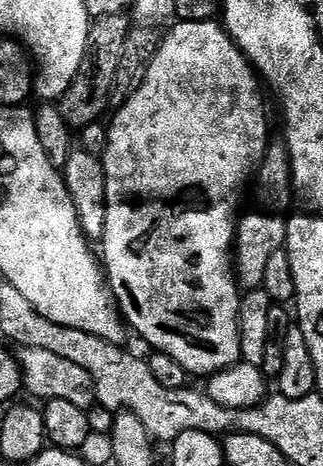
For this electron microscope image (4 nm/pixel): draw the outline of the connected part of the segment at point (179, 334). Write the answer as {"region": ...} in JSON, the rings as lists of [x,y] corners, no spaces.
{"region":[[[213,19],[211,21],[180,21],[173,24],[171,28],[163,34],[163,41],[157,47],[157,53],[154,55],[152,62],[149,63],[148,70],[145,73],[144,81],[137,89],[133,90],[129,94],[127,101],[123,106],[115,110],[116,118],[110,121],[108,125],[108,134],[110,135],[110,147],[106,147],[104,156],[102,158],[104,162],[104,170],[106,171],[106,231],[104,232],[104,239],[102,242],[102,248],[104,248],[104,257],[102,255],[102,265],[106,270],[106,280],[108,282],[108,288],[112,291],[112,296],[127,324],[145,341],[148,345],[153,345],[153,350],[170,355],[170,359],[176,360],[178,363],[182,363],[182,367],[189,375],[195,375],[196,373],[201,379],[207,379],[212,376],[213,373],[220,373],[224,369],[229,369],[234,364],[237,364],[241,360],[240,356],[240,299],[242,296],[242,290],[236,280],[236,274],[234,272],[234,242],[236,239],[236,227],[238,224],[238,214],[240,209],[240,196],[244,193],[244,188],[249,188],[250,182],[255,178],[260,163],[264,159],[265,153],[268,151],[270,144],[270,138],[268,138],[268,109],[264,106],[264,97],[260,94],[262,90],[262,81],[258,76],[255,69],[253,69],[251,63],[248,61],[248,56],[236,46],[235,41],[232,40],[228,30],[224,28],[223,24],[219,20]]]}

